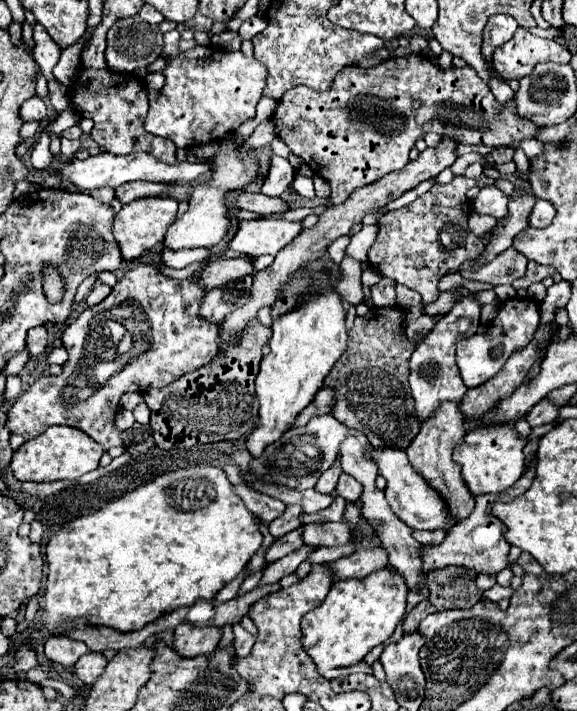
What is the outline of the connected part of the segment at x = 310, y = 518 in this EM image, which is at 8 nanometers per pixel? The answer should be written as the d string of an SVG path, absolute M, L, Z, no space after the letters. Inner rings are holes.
M334 496L334 502L324 510L324 512L316 512L316 514L304 514L302 516L302 522L308 524L308 522L324 522L324 520L342 520L342 514L344 514L344 508L346 508L346 500L342 496Z

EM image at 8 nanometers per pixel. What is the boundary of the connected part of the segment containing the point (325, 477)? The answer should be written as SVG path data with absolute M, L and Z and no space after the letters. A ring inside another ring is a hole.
M334 464L328 472L324 472L324 474L320 476L320 480L316 482L314 490L320 492L320 494L334 494L336 482L338 482L338 476L340 476L340 474L342 474L342 468L340 468L338 464Z

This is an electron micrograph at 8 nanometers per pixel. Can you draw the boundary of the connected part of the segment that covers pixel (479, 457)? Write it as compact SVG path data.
M500 422L500 424L480 424L478 428L466 432L464 442L458 444L452 452L452 460L460 464L464 482L468 484L470 492L474 496L478 494L490 494L490 492L502 492L510 488L524 472L524 446L528 444L530 438L538 438L546 434L558 424L554 422L536 427L528 438L520 438L512 422Z

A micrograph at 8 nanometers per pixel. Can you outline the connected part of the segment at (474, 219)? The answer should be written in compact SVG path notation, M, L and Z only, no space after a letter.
M472 212L472 214L470 214L468 224L470 224L470 230L472 230L476 236L484 236L486 232L490 232L490 230L492 230L494 220L492 220L490 216L480 216L480 214Z

